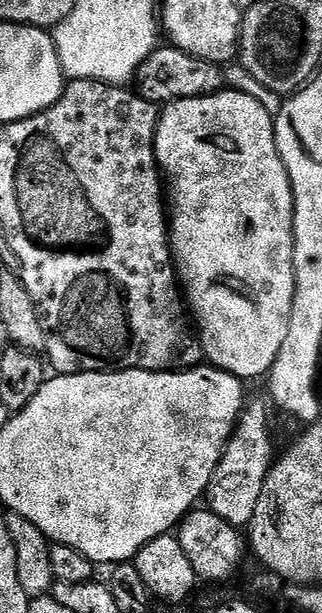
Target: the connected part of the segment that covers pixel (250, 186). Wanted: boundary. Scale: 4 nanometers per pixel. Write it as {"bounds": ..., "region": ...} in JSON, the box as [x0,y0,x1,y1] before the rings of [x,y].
{"bounds":[155,90,293,378],"region":[[[220,90],[214,92],[212,96],[198,96],[197,98],[185,98],[184,100],[175,100],[173,103],[166,105],[159,113],[159,125],[155,131],[155,161],[159,163],[159,170],[162,179],[165,181],[166,191],[169,193],[169,235],[171,238],[171,255],[175,262],[175,271],[178,279],[181,281],[182,291],[185,293],[186,303],[193,313],[194,323],[197,325],[197,335],[199,343],[203,345],[203,355],[214,367],[221,368],[225,372],[232,372],[234,376],[248,378],[247,376],[266,377],[271,371],[275,356],[281,350],[283,333],[285,331],[285,296],[283,300],[283,268],[290,270],[293,266],[293,194],[291,193],[291,183],[289,174],[285,170],[285,162],[281,162],[277,142],[275,141],[275,121],[273,119],[272,109],[267,109],[261,101],[255,96],[250,96],[247,92],[227,92]]]}

